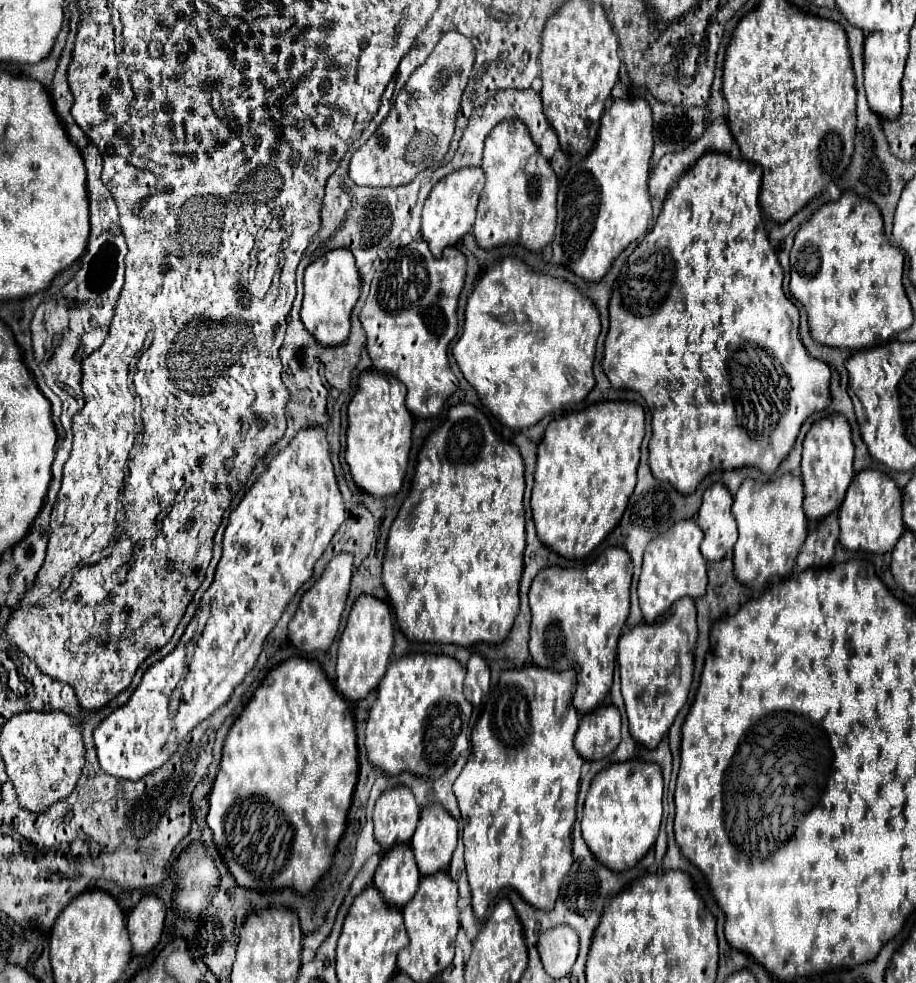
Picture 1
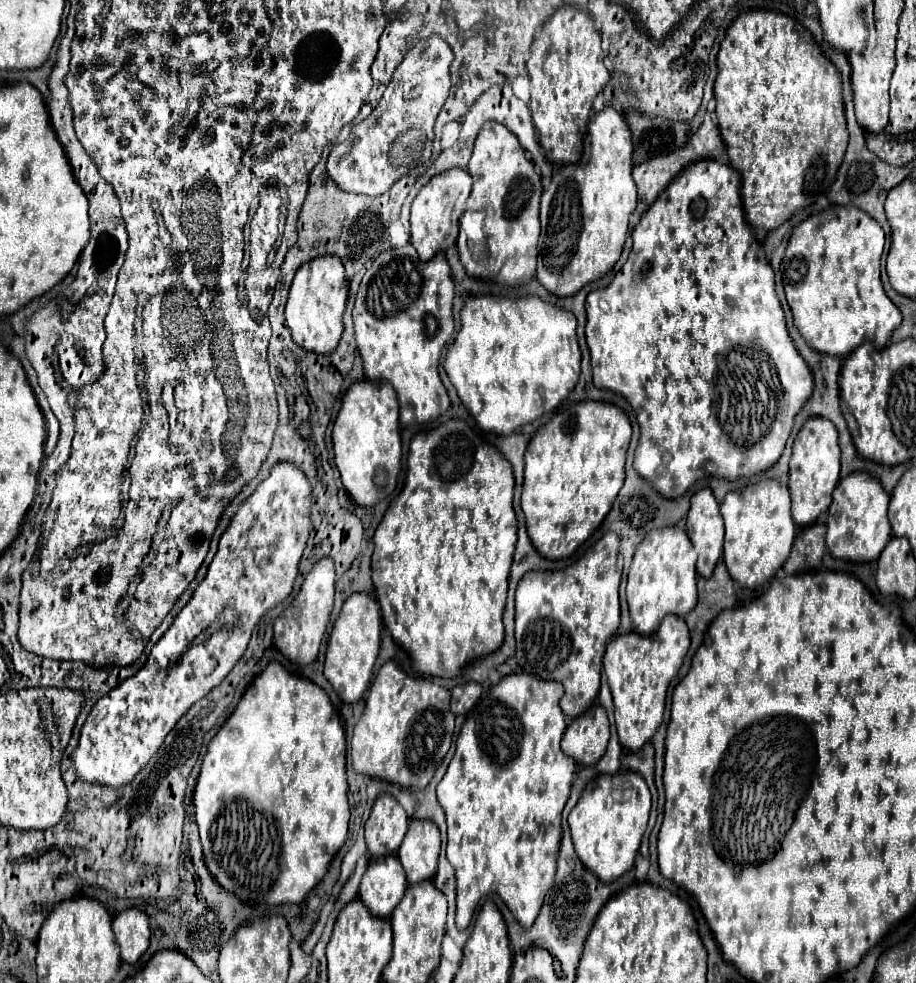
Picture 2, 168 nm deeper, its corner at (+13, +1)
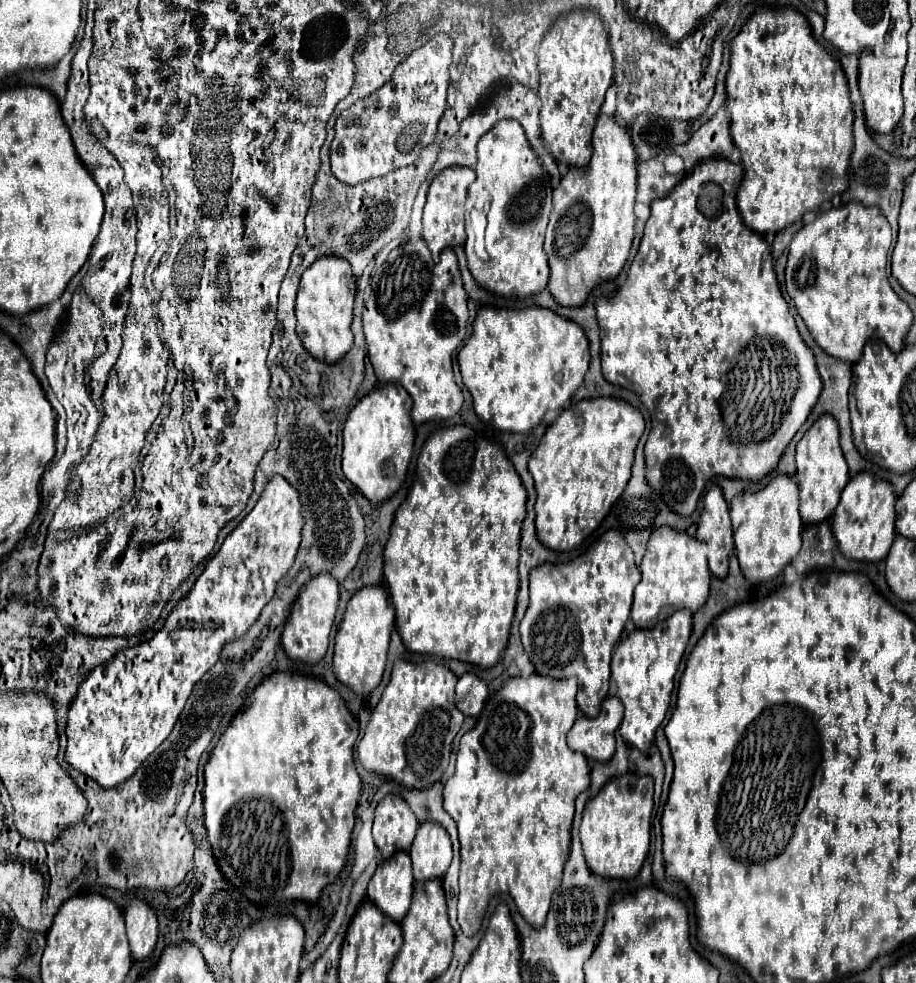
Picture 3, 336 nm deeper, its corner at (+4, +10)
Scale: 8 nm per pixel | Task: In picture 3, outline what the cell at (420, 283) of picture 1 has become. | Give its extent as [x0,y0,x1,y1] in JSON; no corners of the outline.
[363,241,467,425]

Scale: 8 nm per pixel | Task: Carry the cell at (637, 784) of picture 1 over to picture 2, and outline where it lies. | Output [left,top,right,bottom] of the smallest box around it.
[568,774,650,882]

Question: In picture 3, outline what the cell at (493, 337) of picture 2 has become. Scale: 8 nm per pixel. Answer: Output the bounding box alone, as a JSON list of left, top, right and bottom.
[457,307,589,433]

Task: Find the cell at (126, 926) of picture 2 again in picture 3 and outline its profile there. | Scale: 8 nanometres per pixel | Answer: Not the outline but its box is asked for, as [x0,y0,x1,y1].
[125,901,157,959]

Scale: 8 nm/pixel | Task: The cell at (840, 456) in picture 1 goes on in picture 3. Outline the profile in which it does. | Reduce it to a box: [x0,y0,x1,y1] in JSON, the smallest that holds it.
[797,415,849,525]

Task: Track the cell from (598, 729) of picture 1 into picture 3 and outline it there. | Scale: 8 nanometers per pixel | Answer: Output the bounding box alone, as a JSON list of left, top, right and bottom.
[567,697,623,761]

